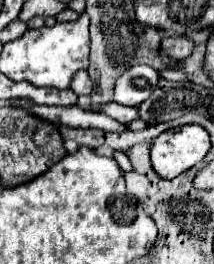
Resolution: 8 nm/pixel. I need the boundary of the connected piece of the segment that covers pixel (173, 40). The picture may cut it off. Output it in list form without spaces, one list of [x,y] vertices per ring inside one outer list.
[[[168,37],[168,39],[162,39],[162,51],[172,59],[184,61],[186,57],[192,55],[194,41],[188,37]]]

